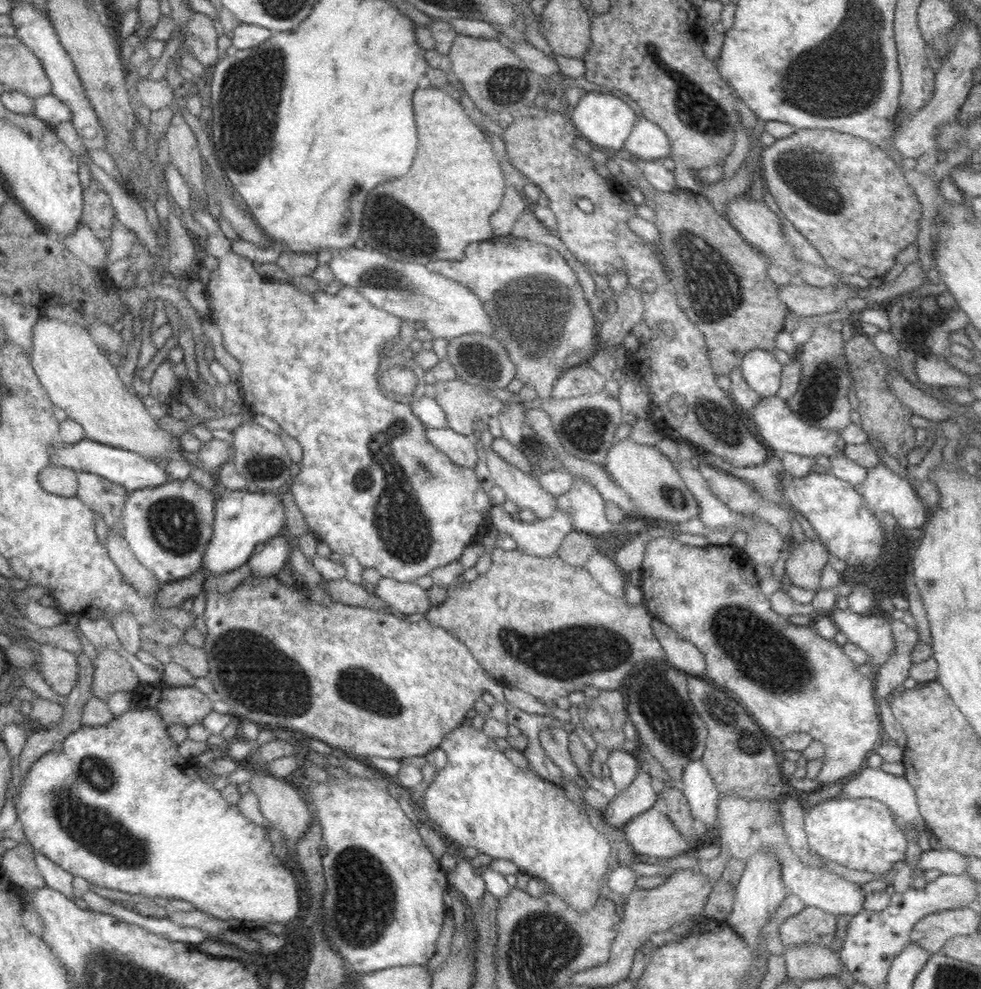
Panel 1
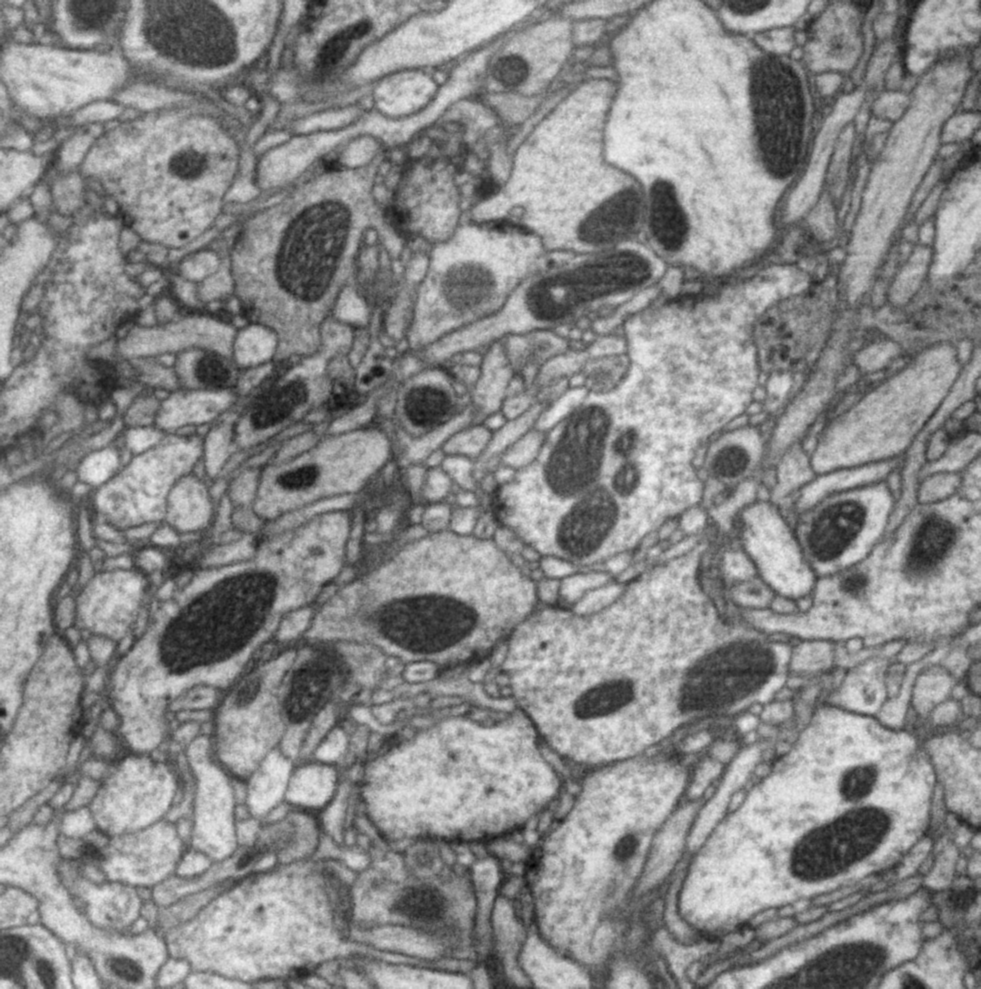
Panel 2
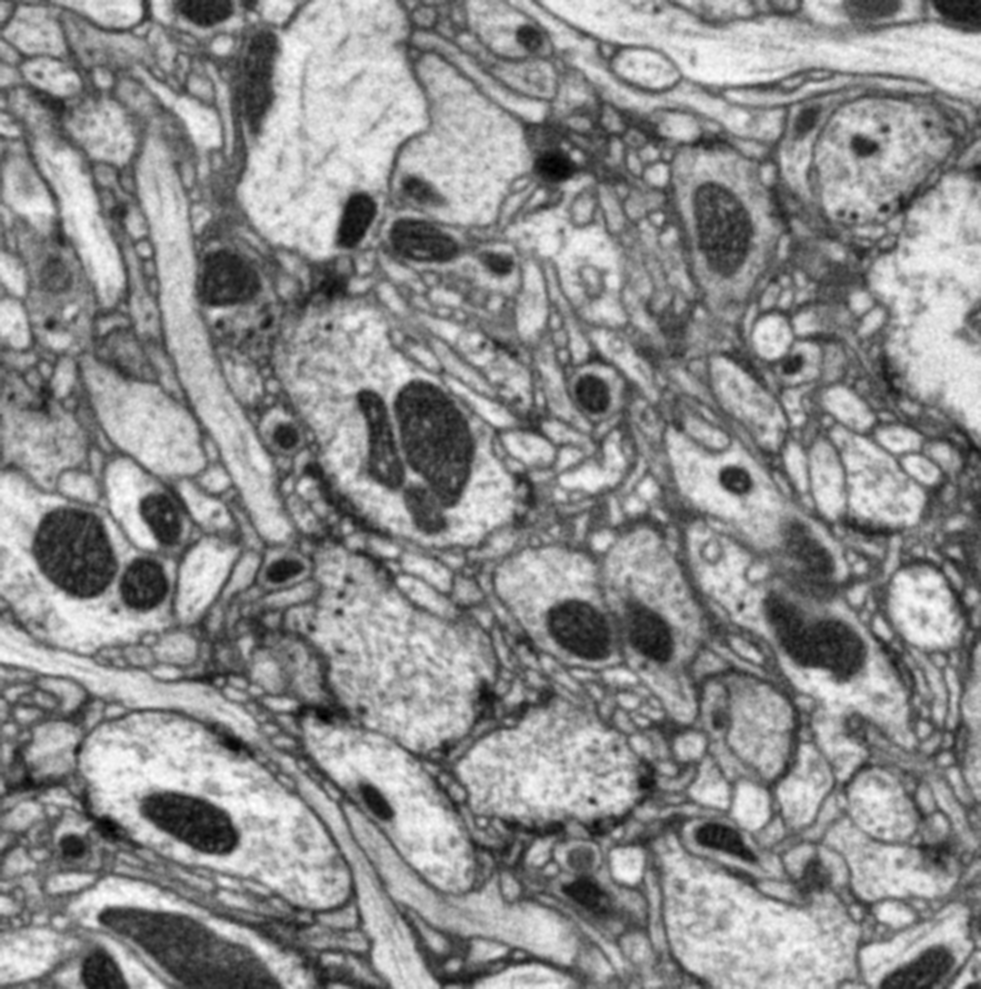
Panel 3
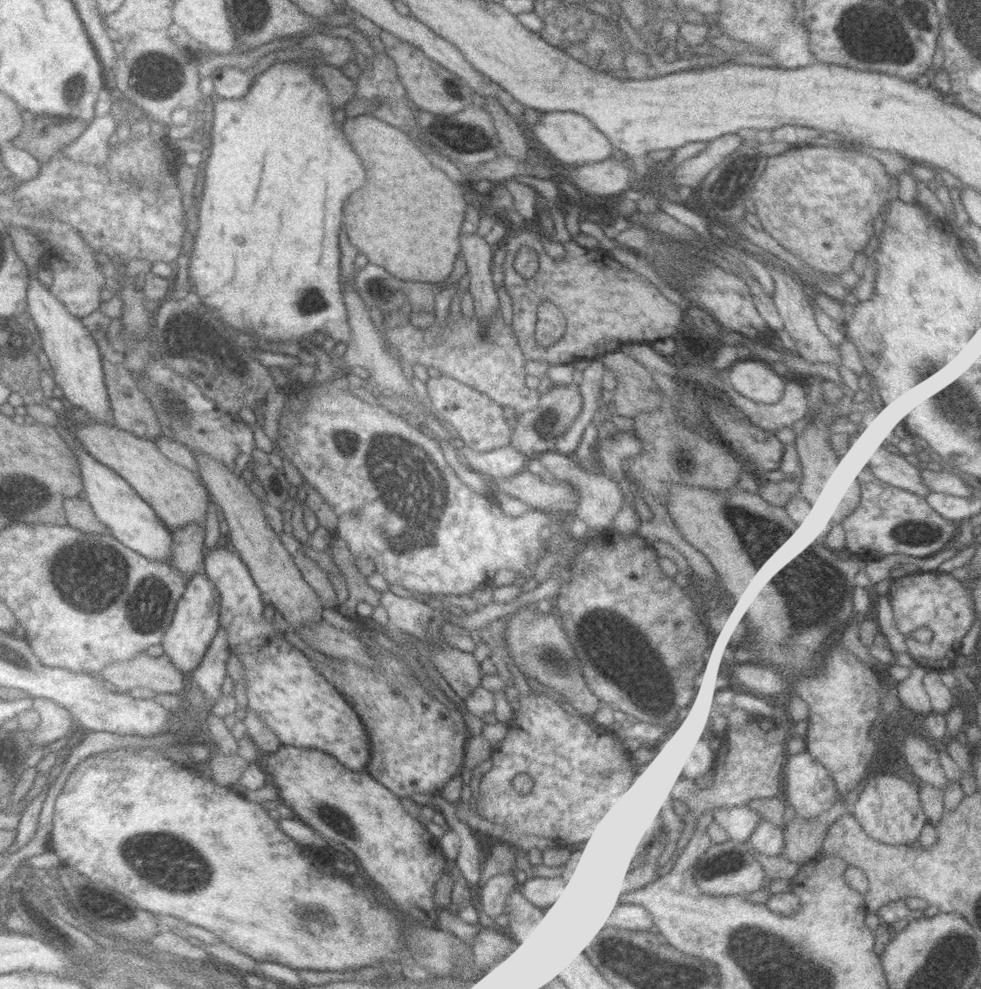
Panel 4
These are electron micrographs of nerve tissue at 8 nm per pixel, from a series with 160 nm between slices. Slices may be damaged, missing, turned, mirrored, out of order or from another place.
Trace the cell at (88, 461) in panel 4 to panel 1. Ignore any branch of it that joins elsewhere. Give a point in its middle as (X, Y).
(169, 527)

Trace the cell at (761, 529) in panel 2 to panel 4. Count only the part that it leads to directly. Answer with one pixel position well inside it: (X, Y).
(197, 617)

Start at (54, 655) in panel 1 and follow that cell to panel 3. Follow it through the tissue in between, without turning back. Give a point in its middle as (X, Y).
(70, 695)

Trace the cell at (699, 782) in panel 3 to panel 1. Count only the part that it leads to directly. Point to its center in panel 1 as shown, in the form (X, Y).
(649, 835)

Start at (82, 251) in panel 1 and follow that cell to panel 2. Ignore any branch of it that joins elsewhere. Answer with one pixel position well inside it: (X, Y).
(910, 280)

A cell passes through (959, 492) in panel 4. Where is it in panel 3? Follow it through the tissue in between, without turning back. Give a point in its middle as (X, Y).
(894, 438)

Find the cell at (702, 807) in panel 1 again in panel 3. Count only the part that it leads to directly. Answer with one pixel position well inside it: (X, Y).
(750, 805)

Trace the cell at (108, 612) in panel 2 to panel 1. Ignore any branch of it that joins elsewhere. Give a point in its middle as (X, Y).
(871, 633)

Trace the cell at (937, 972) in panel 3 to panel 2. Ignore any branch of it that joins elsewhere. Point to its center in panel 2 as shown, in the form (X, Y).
(29, 861)

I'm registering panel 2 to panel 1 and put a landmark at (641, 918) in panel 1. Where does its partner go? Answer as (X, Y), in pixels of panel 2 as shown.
(331, 871)

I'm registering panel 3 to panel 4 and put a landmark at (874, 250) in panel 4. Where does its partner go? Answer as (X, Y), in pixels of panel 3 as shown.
(917, 200)

